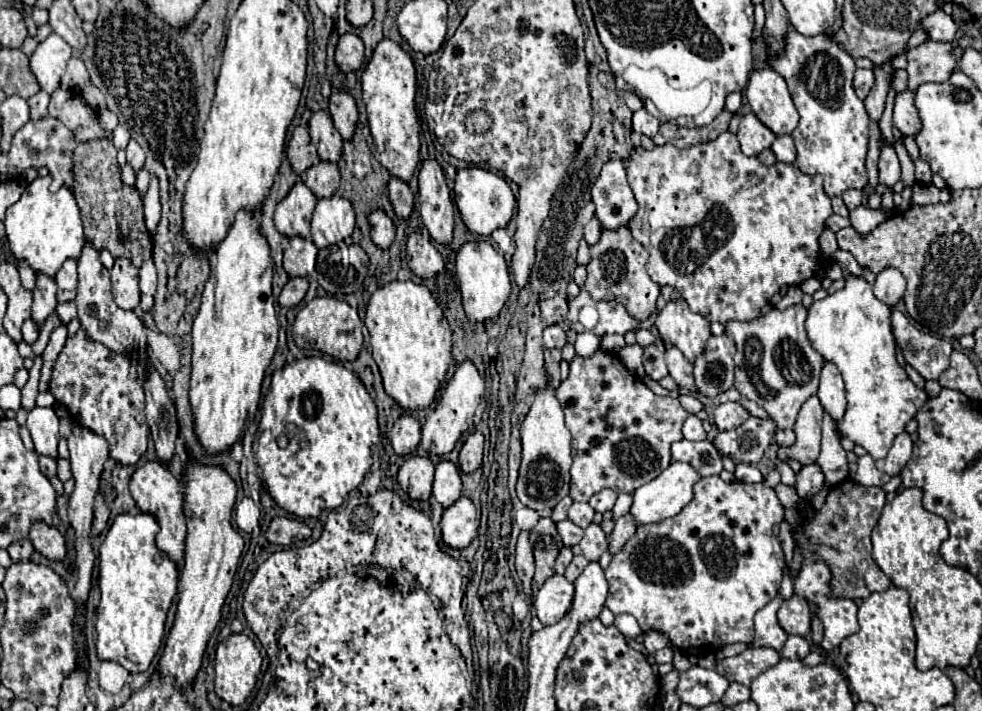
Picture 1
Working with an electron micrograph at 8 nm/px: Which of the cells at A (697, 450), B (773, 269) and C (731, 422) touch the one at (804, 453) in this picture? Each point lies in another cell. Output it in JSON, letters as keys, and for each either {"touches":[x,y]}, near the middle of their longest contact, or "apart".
{"A":"apart","B":"apart","C":"apart"}

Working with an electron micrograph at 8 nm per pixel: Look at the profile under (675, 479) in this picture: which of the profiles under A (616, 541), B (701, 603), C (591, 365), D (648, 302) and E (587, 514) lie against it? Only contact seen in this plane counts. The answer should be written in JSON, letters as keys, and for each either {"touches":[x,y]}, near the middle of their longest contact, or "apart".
{"A":{"touches":[632,520]},"B":{"touches":[681,508]},"C":{"touches":[653,478]},"D":"apart","E":"apart"}

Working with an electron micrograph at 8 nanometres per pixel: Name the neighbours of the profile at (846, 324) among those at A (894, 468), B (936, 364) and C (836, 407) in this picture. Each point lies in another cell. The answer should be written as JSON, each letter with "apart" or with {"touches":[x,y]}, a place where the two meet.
{"A":{"touches":[891,446]},"B":{"touches":[892,327]},"C":{"touches":[844,387]}}

